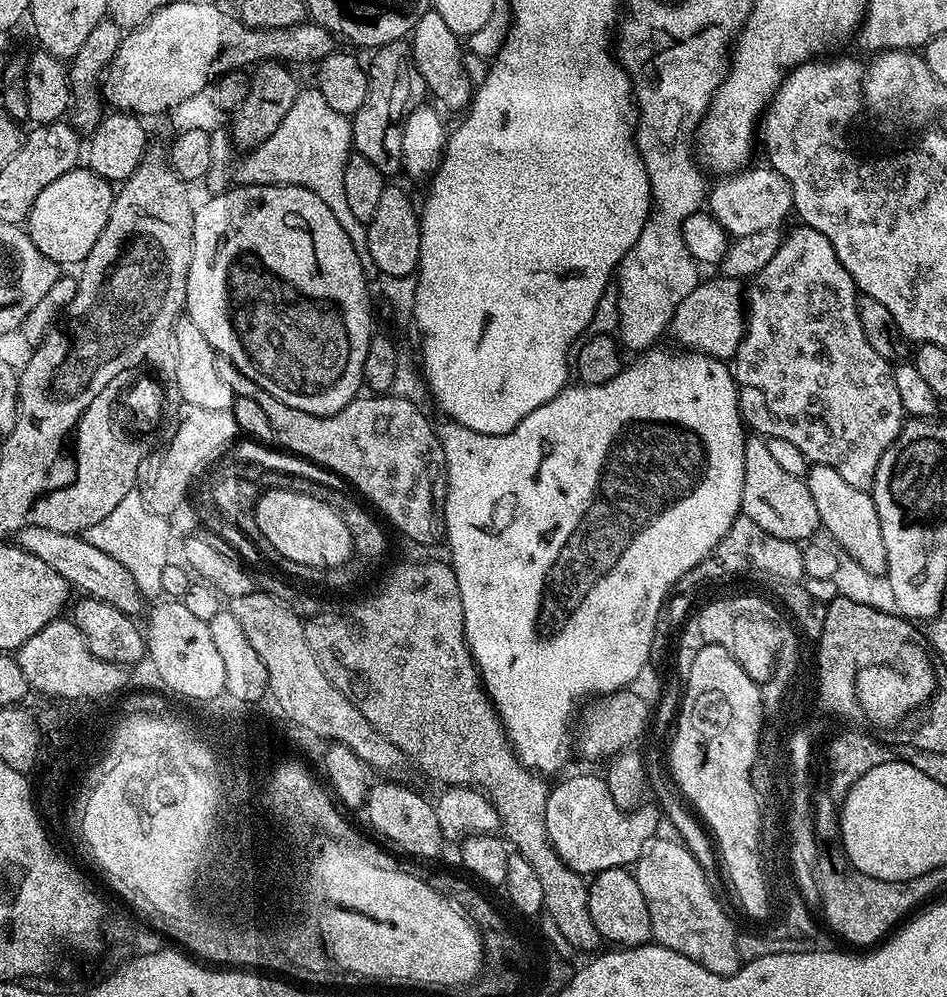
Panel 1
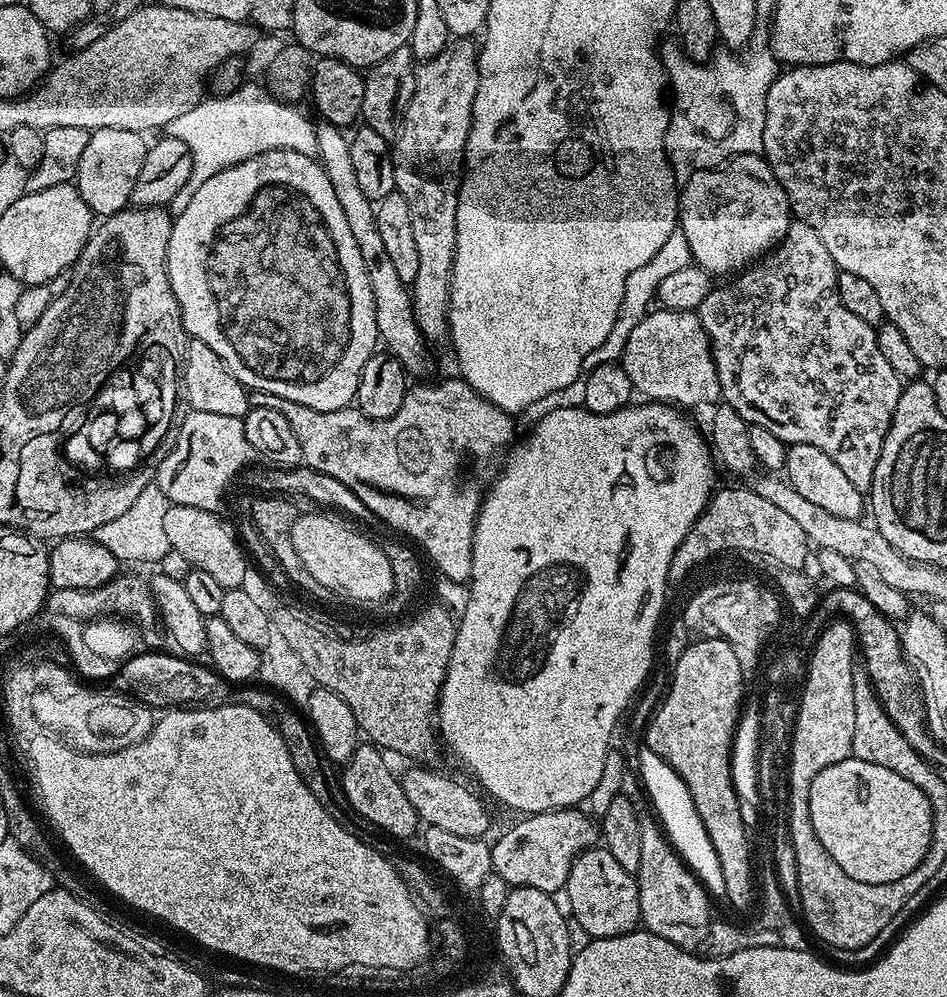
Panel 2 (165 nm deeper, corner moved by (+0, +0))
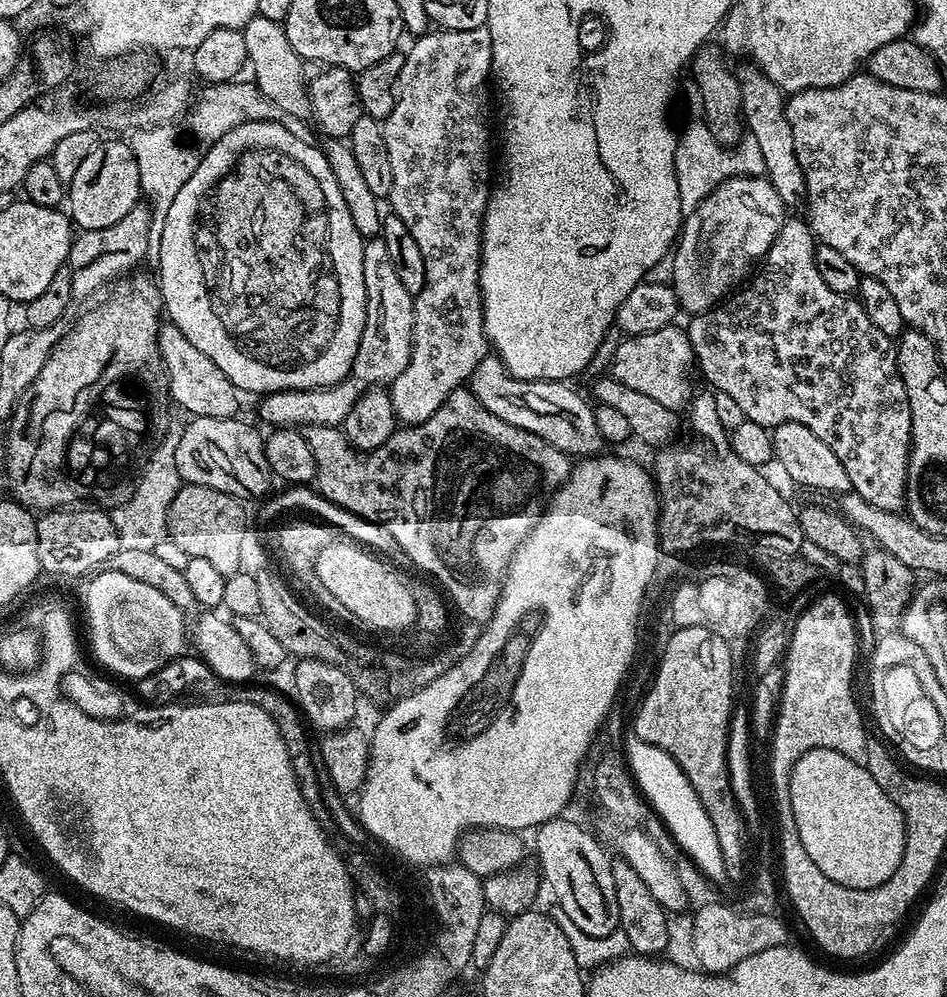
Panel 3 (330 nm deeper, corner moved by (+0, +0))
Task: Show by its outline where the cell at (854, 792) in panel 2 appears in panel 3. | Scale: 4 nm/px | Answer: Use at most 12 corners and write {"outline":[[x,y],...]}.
{"outline":[[802,754],[790,803],[827,878],[877,888],[904,815],[865,765]]}

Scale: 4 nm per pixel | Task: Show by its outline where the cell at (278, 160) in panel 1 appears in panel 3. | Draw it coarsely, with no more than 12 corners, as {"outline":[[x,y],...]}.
{"outline":[[254,82],[209,84],[176,124],[131,133],[159,253],[170,202],[205,152],[246,122],[308,120],[274,106]]}

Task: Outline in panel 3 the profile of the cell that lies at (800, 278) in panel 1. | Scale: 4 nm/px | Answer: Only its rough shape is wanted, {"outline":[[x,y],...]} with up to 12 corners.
{"outline":[[807,219],[686,324],[696,368],[798,422],[900,512],[910,402],[893,337],[834,294]]}

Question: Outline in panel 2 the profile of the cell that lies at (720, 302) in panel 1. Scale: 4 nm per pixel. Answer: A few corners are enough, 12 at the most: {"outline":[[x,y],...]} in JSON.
{"outline":[[649,311],[622,367],[648,402],[721,399],[695,311]]}

